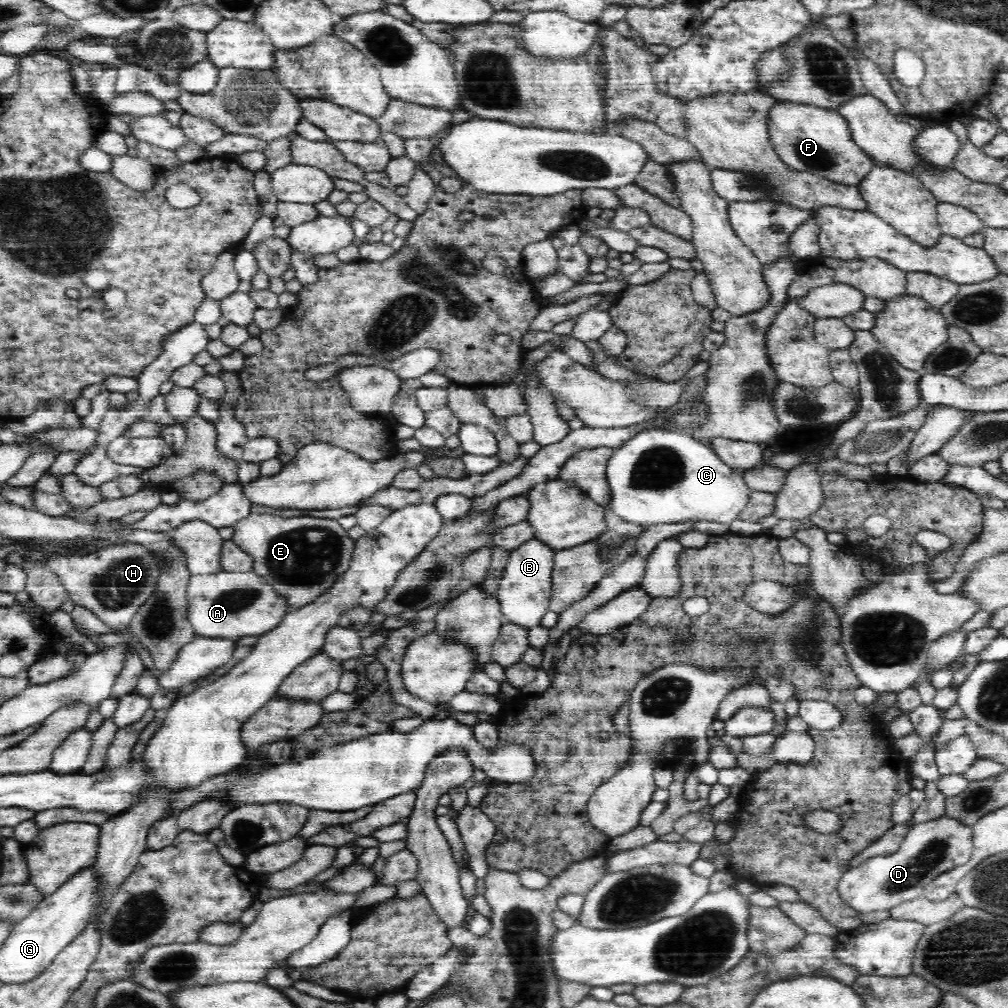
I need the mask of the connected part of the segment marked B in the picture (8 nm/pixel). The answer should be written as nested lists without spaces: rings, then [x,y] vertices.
[[[532,538],[512,551],[499,579],[497,590],[501,603],[502,624],[517,624],[528,629],[540,626],[542,616],[549,610],[552,592],[553,564],[557,552],[542,539]]]

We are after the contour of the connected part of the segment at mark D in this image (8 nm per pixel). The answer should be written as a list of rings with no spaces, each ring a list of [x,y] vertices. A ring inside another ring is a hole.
[[[946,815],[932,822],[916,824],[909,829],[908,834],[900,843],[898,850],[890,854],[883,854],[869,858],[855,867],[850,867],[840,878],[838,893],[850,908],[860,912],[874,912],[876,910],[890,910],[898,904],[914,901],[923,897],[926,886],[937,876],[957,866],[966,864],[973,852],[973,826],[963,825],[962,822],[950,819]]]

